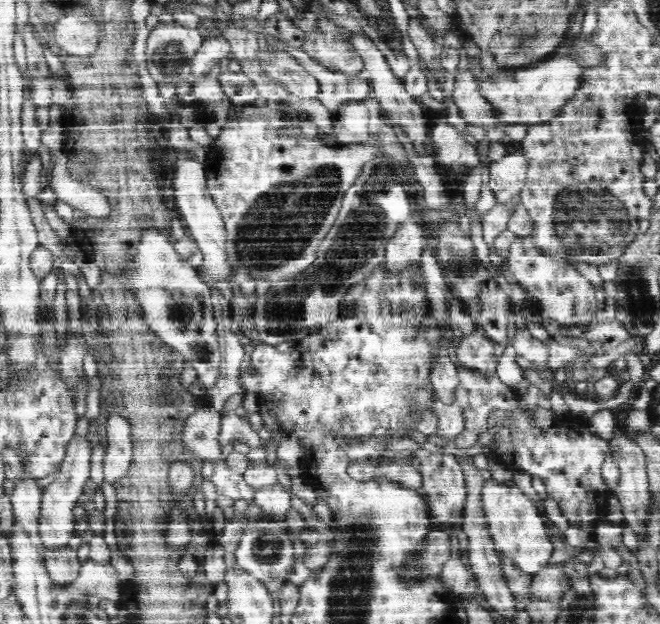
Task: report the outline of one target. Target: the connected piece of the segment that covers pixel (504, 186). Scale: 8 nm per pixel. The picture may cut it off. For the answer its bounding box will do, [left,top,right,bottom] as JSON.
[489,151,526,205]

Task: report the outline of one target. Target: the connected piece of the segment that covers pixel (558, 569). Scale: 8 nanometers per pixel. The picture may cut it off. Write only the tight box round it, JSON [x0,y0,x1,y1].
[532,562,570,604]

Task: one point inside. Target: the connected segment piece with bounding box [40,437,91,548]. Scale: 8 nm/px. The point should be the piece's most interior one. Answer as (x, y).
(57, 521)

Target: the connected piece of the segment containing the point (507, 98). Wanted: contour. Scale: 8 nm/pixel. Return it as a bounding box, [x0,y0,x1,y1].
[466,55,581,124]

